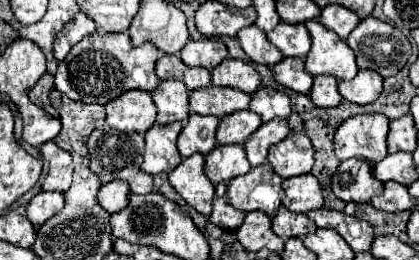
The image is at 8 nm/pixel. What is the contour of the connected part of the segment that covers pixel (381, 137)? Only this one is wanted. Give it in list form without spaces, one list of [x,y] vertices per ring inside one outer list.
[[[356,114],[342,122],[336,130],[334,150],[340,160],[366,158],[368,162],[380,162],[386,158],[388,118],[382,114]]]

